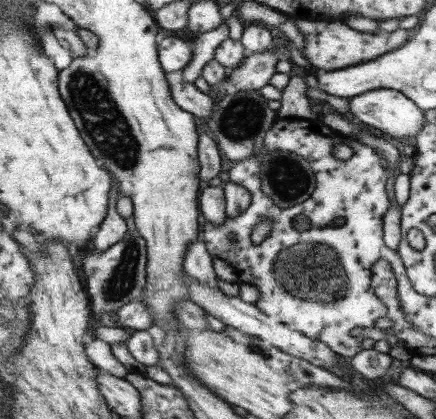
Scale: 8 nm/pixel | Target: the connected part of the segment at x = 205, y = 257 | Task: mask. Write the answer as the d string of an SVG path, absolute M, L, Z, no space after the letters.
M196 239L184 254L184 271L197 278L202 284L218 288L219 277L216 274L214 259L206 247L206 242Z

